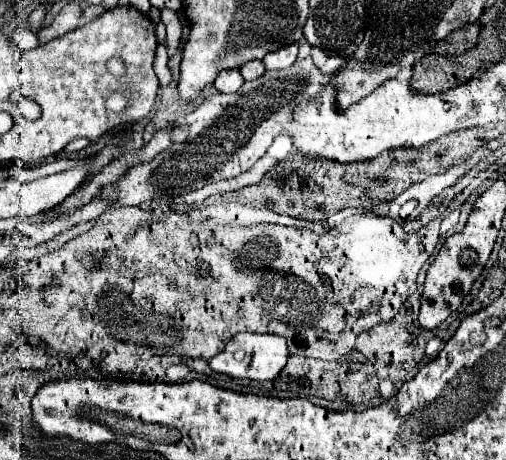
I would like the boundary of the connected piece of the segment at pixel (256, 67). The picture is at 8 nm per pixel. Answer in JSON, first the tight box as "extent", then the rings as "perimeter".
{"extent":[241,60,265,80],"perimeter":[[[251,60],[251,62],[247,62],[247,64],[241,66],[241,74],[243,74],[245,80],[255,80],[255,78],[259,78],[263,72],[265,72],[263,60]]]}

